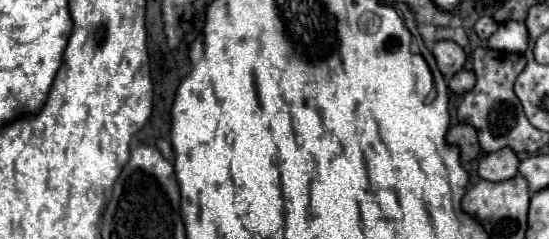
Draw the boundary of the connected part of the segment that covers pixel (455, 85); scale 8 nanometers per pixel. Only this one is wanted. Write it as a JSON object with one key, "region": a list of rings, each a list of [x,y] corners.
{"region":[[[461,69],[459,73],[453,75],[453,79],[449,81],[449,87],[451,91],[463,95],[463,93],[469,93],[475,85],[475,73],[473,71],[467,71],[467,69]]]}

